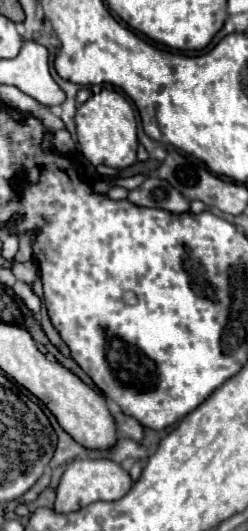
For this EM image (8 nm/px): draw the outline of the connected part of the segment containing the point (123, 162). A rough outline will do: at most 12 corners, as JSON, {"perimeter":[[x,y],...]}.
{"perimeter":[[102,88],[76,112],[82,154],[94,164],[136,162],[136,116]]}

